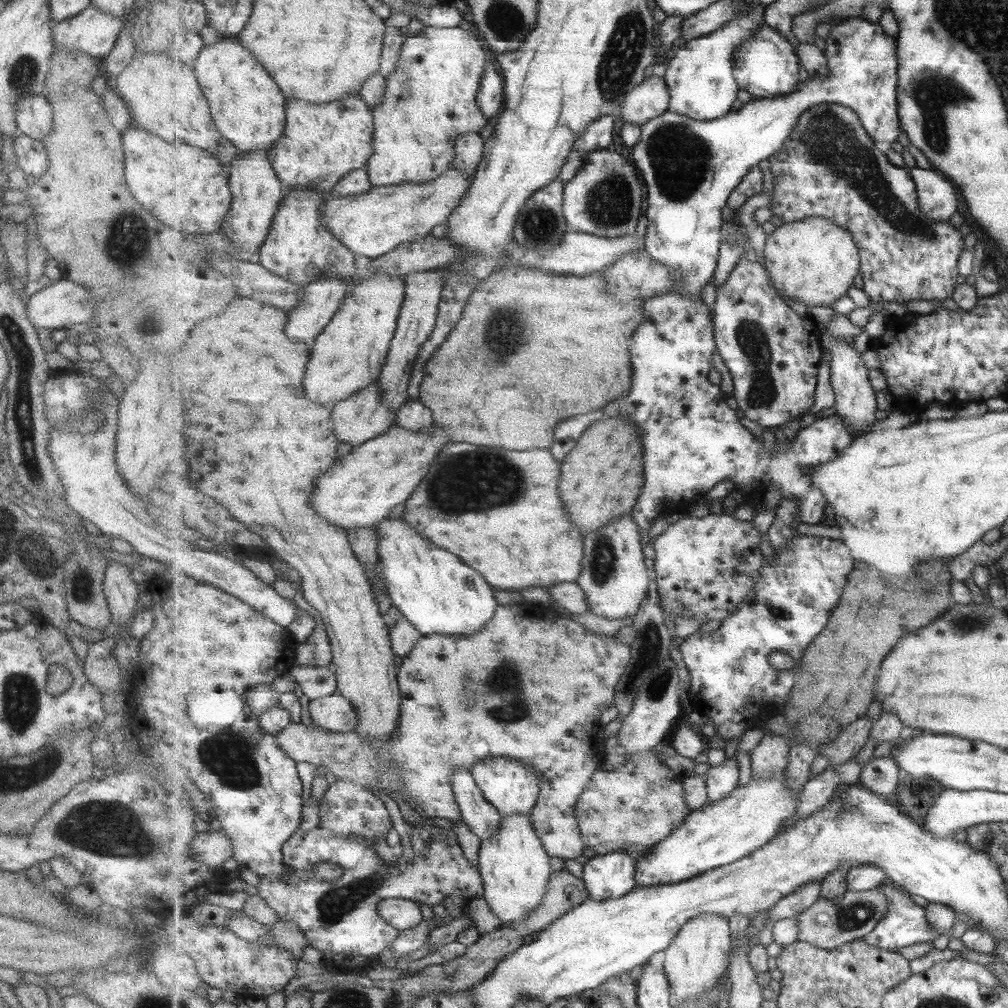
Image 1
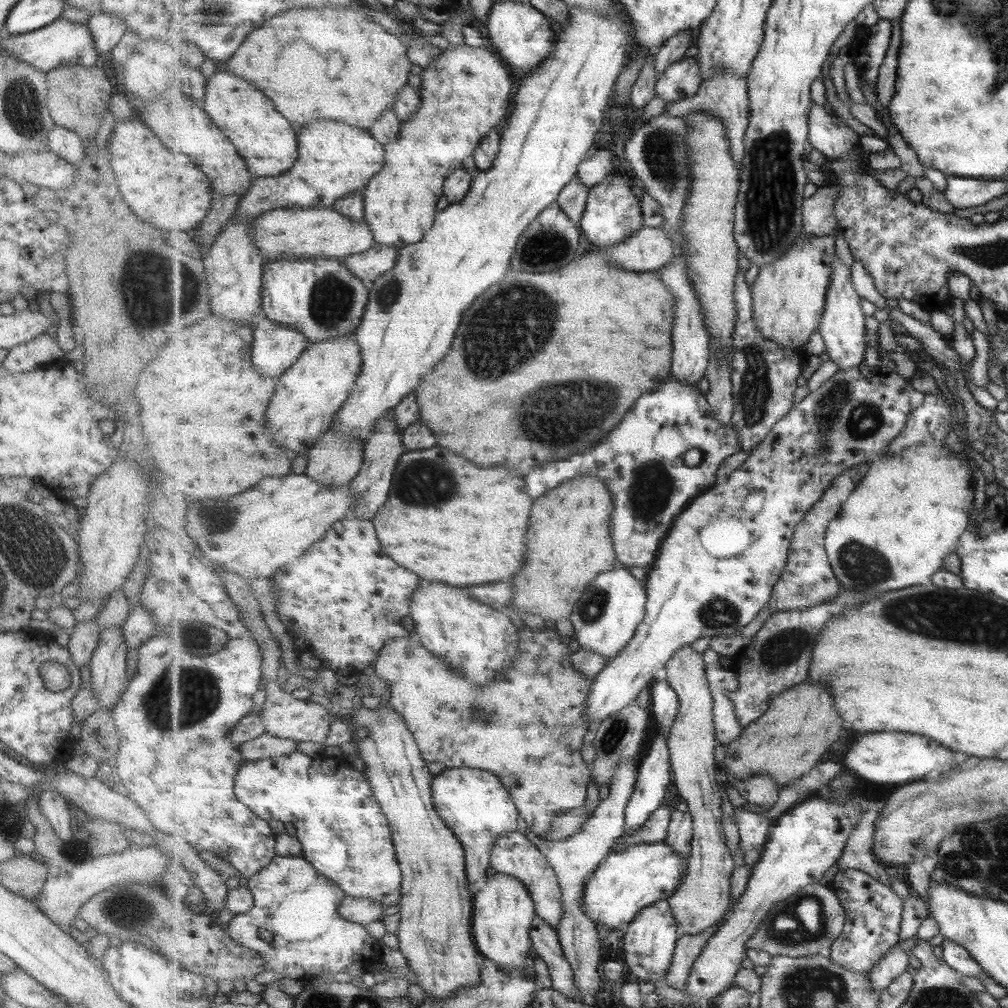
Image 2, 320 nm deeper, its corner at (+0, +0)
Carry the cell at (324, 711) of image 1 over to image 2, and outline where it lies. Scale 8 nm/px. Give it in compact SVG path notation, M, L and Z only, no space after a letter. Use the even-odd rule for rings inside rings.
M267 684L265 691L266 700L261 706L260 717L265 723L267 733L279 738L290 738L295 742L309 742L311 740L323 743L327 740L329 726L332 723L329 710L310 699L295 698L292 693L283 691L278 684Z

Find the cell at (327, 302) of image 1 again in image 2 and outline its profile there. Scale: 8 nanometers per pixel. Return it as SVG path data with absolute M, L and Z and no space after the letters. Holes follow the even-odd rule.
M263 310L256 315L254 324L253 364L263 376L280 378L311 345L307 336L267 318Z

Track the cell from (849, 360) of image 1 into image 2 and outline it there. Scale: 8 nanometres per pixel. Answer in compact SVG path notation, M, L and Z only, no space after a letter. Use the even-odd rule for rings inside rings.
M837 255L832 262L832 273L827 293L826 309L823 313L819 333L824 339L827 355L837 365L838 370L851 370L866 360L868 350L868 329L866 314L864 313L862 298L853 286L851 267L839 260Z

